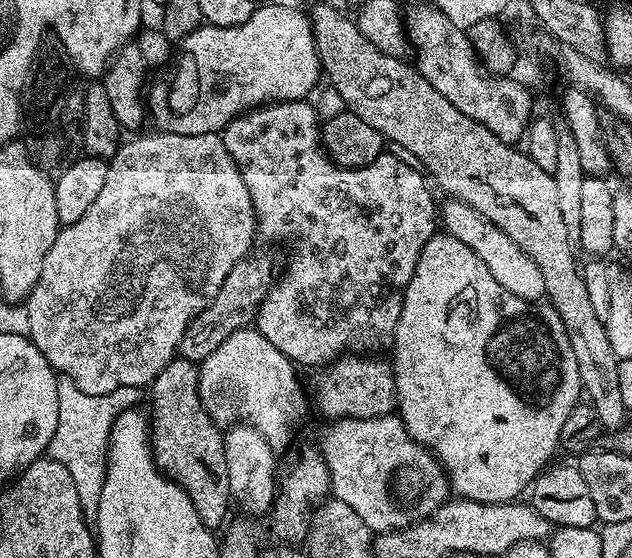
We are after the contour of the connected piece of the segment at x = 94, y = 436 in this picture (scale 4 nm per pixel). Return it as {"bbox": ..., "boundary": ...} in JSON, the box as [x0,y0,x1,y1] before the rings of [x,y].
{"bbox":[48,378,139,515],"boundary":[[[58,378],[58,418],[56,419],[56,435],[52,435],[48,455],[64,467],[68,467],[68,475],[72,475],[72,483],[76,483],[76,495],[80,495],[82,510],[87,515],[97,514],[100,503],[100,491],[104,487],[106,474],[106,451],[110,448],[110,432],[116,420],[124,410],[137,406],[139,387],[120,387],[108,395],[88,395],[72,383],[72,379]]]}

